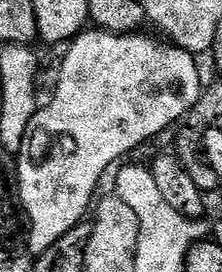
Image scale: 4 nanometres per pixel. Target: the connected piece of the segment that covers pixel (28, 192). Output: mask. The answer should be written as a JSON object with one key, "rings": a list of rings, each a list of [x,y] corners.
{"rings":[[[88,29],[71,40],[70,46],[67,48],[69,51],[64,55],[64,64],[60,67],[60,80],[56,83],[56,99],[50,100],[45,107],[43,104],[43,106],[37,110],[36,116],[30,121],[30,129],[26,129],[24,144],[18,153],[16,173],[20,177],[20,205],[23,214],[26,216],[27,223],[26,247],[32,250],[31,254],[33,256],[40,255],[46,249],[50,249],[50,245],[54,245],[54,241],[58,241],[58,237],[70,233],[70,229],[75,227],[76,224],[85,222],[87,215],[84,214],[86,214],[87,211],[89,214],[90,208],[93,206],[94,198],[92,199],[92,194],[95,193],[96,186],[100,183],[100,178],[102,178],[108,170],[111,172],[113,168],[121,162],[119,159],[122,158],[123,155],[130,154],[135,147],[142,146],[147,139],[152,139],[155,135],[162,134],[167,127],[169,127],[169,129],[175,128],[177,124],[183,120],[184,116],[192,110],[192,106],[200,99],[202,86],[200,87],[200,67],[196,64],[199,63],[197,56],[191,55],[188,51],[183,51],[183,49],[178,46],[169,45],[159,38],[156,39],[147,39],[144,33],[114,35],[111,31]]]}

